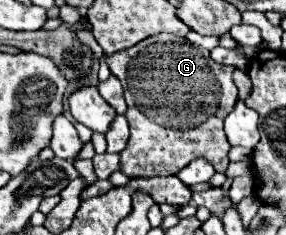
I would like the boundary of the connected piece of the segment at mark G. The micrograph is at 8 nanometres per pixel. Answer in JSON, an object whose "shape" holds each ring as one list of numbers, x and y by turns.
{"shape":[[157,34,141,44,127,50,115,52,105,58,111,74,123,84,127,100,127,122,131,128,131,138,121,156,121,172,129,178,151,178,151,176,171,176,185,168,195,158,207,158,217,172,225,172,229,158,229,142,223,130,225,116,235,108,237,86,233,82,233,68,225,68,211,60,209,50,189,44,185,38,173,34]]}

